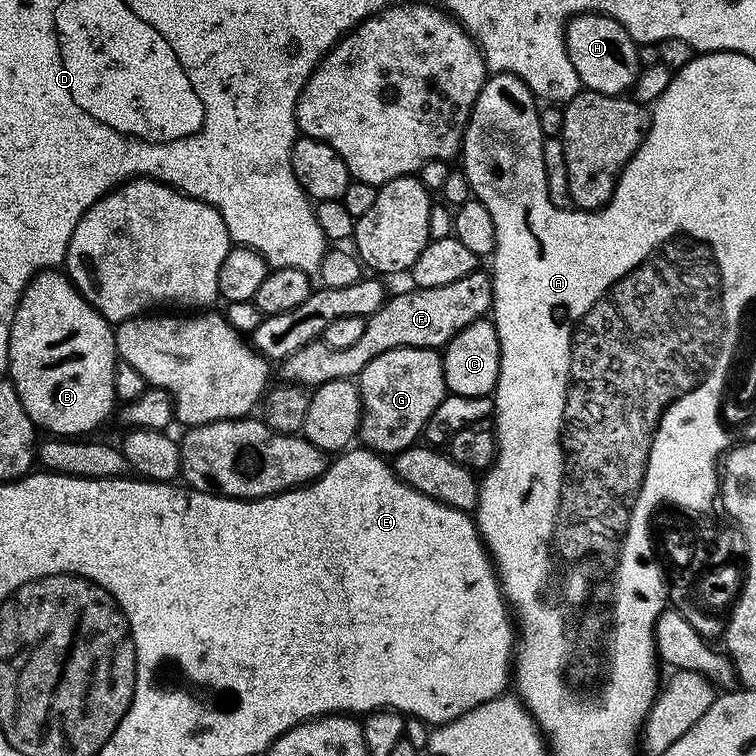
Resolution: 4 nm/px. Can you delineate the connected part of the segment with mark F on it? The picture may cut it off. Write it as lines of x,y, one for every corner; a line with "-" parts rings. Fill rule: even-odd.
477,270
466,274
466,278
458,278
458,282
450,282
446,286
430,286
429,288
409,287
409,292
389,295
372,316
366,319
366,330
362,330
358,342
345,348
335,348
323,338
302,346
302,350
294,350
290,358
279,361
279,379
289,384
303,384
315,390
321,384
335,380
352,380
366,370
369,362
374,362
378,354
386,354
386,350
399,348
434,348
443,349
466,326
485,319
492,311
494,286
492,277
487,271

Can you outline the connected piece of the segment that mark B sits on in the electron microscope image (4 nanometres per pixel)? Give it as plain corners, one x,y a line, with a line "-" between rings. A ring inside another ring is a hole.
60,270
40,272
16,303
8,343
8,370
26,414
37,429
56,438
92,434
117,407
114,370
118,363
116,333

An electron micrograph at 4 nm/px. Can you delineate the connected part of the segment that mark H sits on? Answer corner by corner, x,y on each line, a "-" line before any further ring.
582,12
564,27
566,54
587,91
607,96
625,95
633,86
642,67
640,48
629,32
614,18
600,12

